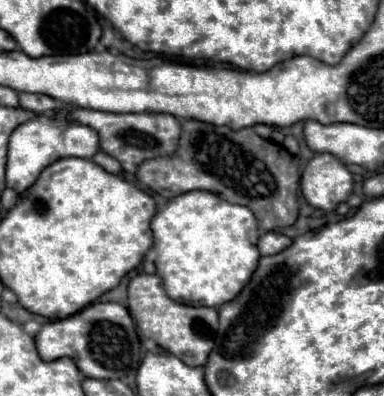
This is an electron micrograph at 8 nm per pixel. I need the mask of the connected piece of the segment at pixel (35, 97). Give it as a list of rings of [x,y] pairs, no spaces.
[[[20,92],[18,100],[20,100],[20,106],[24,110],[32,110],[36,114],[46,114],[46,112],[52,112],[56,108],[56,100],[46,96],[46,94],[26,94],[26,92]]]

